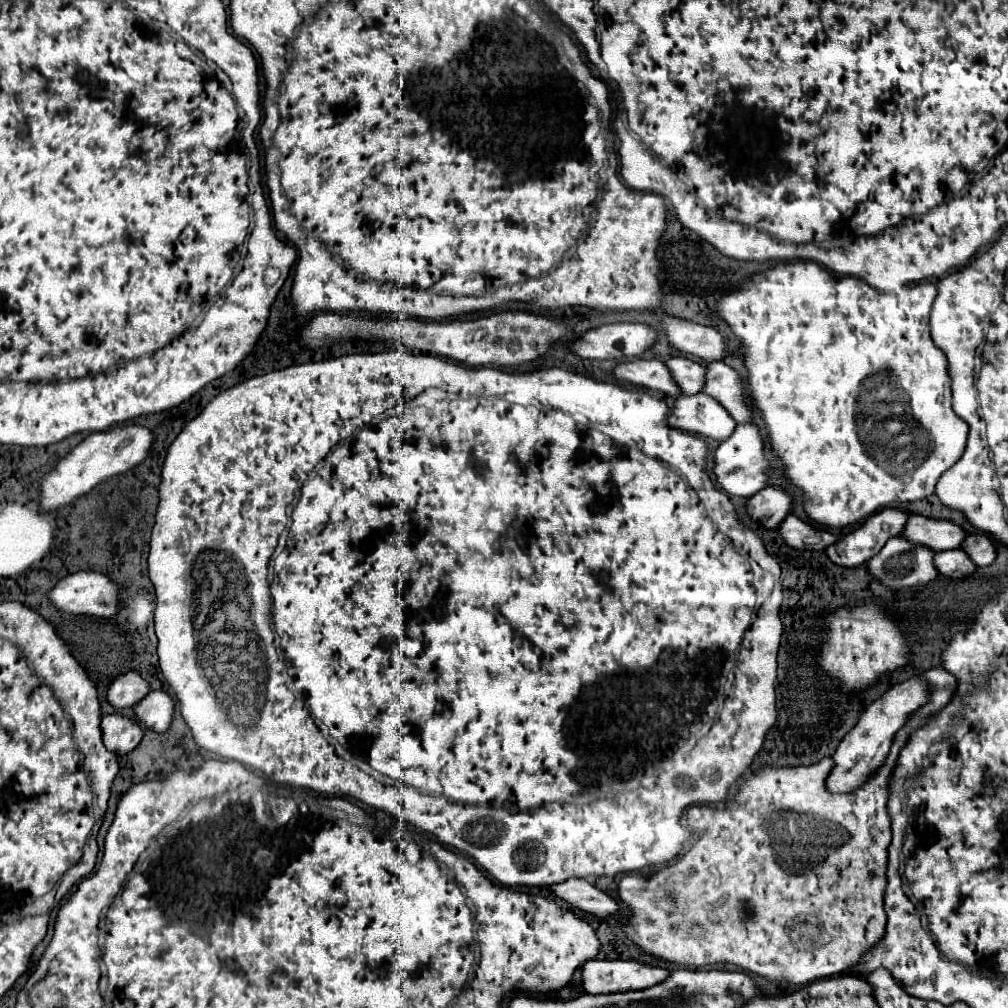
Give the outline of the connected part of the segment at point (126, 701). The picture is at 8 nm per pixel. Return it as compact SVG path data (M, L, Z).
M127 672L117 676L109 684L105 698L113 708L123 710L135 706L135 702L139 702L139 698L143 698L147 692L149 692L149 684L137 672Z

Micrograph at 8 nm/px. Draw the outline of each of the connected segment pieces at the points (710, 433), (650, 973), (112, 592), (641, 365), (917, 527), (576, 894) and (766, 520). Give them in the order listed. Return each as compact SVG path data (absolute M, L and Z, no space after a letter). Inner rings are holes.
M703 392L675 398L667 422L677 430L681 428L683 432L691 432L715 440L729 438L731 432L735 430L735 420L727 416L727 410L723 410L719 402L707 398L707 394Z
M589 960L581 966L581 986L587 994L643 990L671 974L665 968L643 966L633 960Z
M77 572L77 574L69 574L67 578L59 580L57 586L47 592L47 598L57 610L63 610L67 614L109 618L109 616L115 616L115 612L117 612L119 590L107 576L103 576L99 572Z
M631 360L631 362L621 362L613 368L611 372L617 380L647 386L653 390L659 390L667 396L681 396L679 388L671 382L671 374L667 366L661 360Z
M909 516L909 520L903 526L901 536L913 544L931 548L933 552L943 552L943 550L959 548L965 538L965 530L949 520Z
M567 878L565 882L549 886L549 892L555 898L569 902L573 908L585 910L599 918L615 916L619 912L619 904L611 896L597 890L593 884L589 884L583 878Z
M763 488L747 498L747 516L765 528L777 528L791 512L791 498L781 488Z

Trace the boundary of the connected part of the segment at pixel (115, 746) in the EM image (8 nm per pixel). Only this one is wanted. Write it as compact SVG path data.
M107 714L101 720L101 734L105 748L115 752L117 756L123 756L141 742L143 728L133 718L121 714Z

